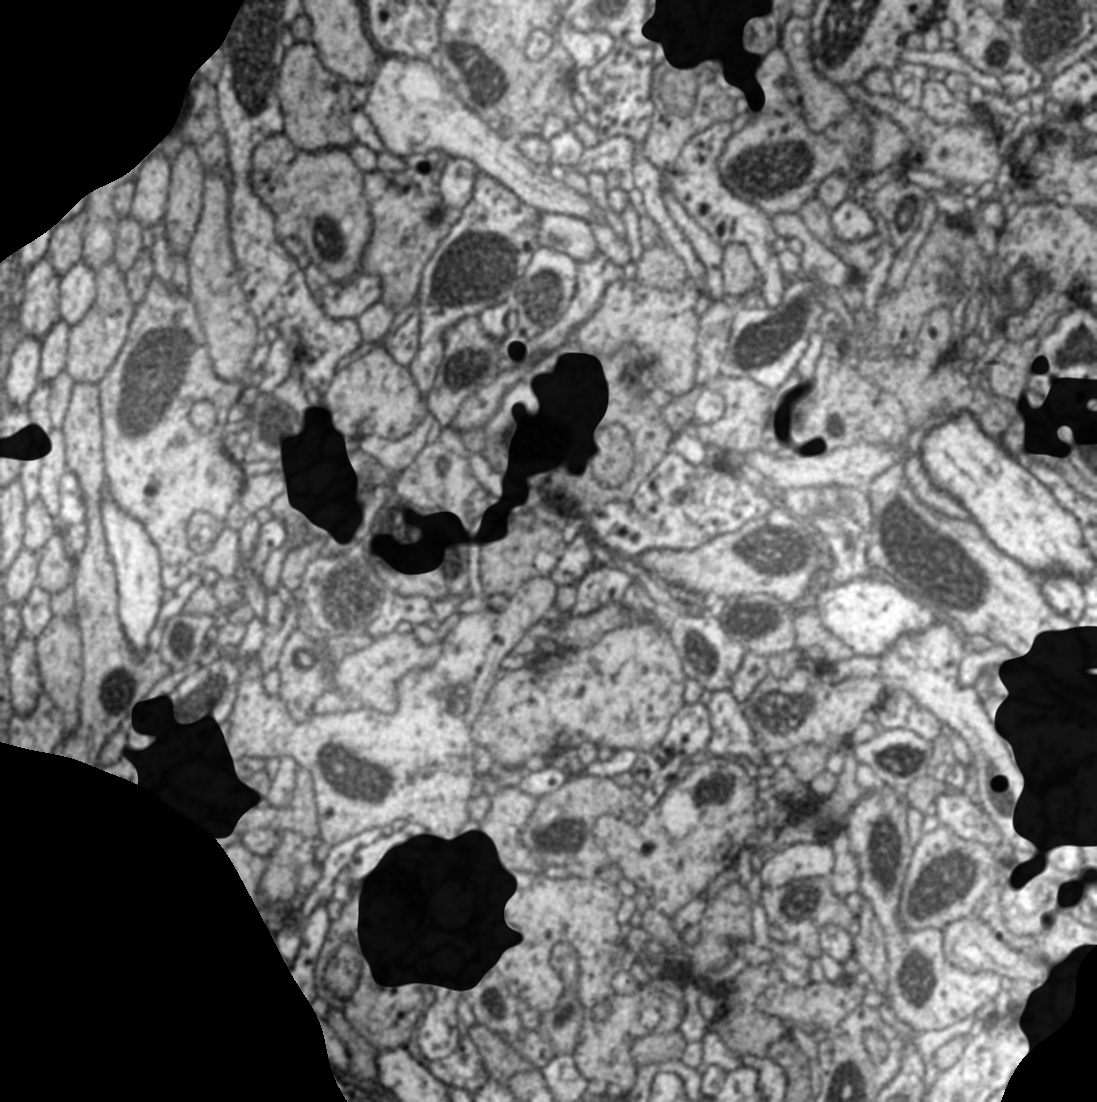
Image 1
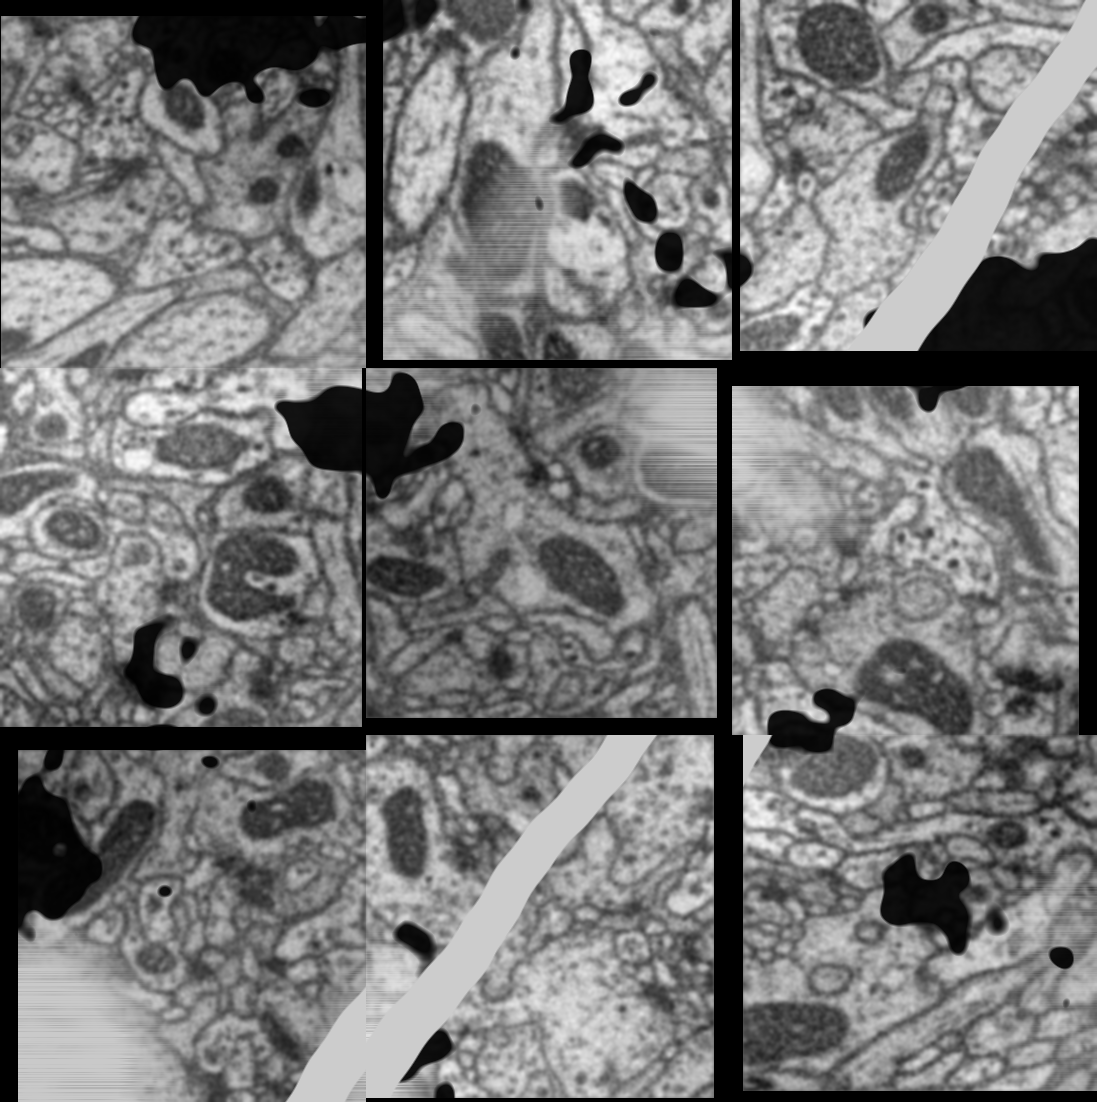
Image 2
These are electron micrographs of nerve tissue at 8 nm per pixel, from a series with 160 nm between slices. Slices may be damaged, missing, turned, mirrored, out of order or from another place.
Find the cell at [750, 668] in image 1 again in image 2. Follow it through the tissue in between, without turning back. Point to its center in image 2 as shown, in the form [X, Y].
[727, 344]

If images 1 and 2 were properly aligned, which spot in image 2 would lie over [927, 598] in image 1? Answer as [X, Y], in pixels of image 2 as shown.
[543, 232]

